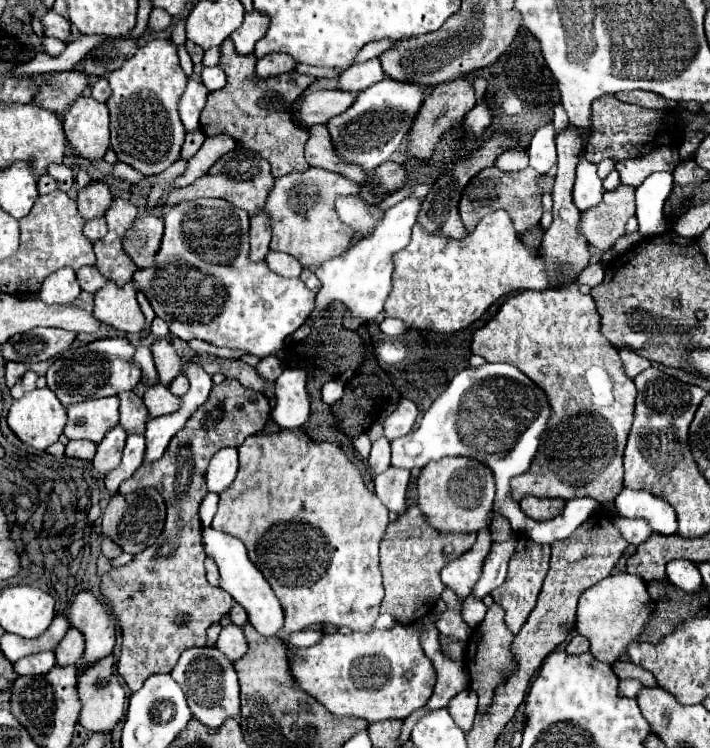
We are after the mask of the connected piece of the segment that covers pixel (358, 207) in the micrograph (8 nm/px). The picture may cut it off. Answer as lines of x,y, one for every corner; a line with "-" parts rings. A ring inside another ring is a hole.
338,198
336,210
340,220
354,232
362,232
362,236
372,234
382,218
382,212
376,206
366,204
362,198

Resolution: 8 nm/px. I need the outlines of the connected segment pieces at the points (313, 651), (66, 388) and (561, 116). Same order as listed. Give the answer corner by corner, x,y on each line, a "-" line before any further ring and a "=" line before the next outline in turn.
424,622
418,624
396,624
390,630
370,630
370,632
350,632
350,634
324,634
322,640
310,648
298,648
296,658
290,662
290,672
296,684
324,704
334,716
354,716
364,718
366,722
382,722
382,720
404,720
414,710
426,706
434,692
436,670
432,662
426,658
420,646
420,632
424,630
=
104,338
104,340
96,340
96,342
90,342
86,346
80,346
80,348
68,348
66,352
62,352
54,364
48,368
46,372
46,380
48,380
48,388
58,396
58,400
64,404
64,406
70,406
70,404
76,404
76,402
84,402
88,398
102,398
102,396
116,396
120,392
126,392
126,390
134,390
136,384
142,380
142,372
140,368
134,364
132,356
134,356
136,348
126,340
126,338
=
558,104
558,106
554,108
554,120
552,120
552,124
554,124
554,132
556,132
556,136
558,136
562,130
568,128
568,116
566,116
562,104

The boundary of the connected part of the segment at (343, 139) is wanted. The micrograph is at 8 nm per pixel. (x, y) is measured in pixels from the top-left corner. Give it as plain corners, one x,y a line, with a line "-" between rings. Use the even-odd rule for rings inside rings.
382,80
356,98
356,102
344,112
328,120
328,130
334,142
336,152
354,164
360,164
366,174
372,174
376,166
388,160
388,156
400,146
404,134
410,130
416,112
422,102
430,96
432,86
420,86
412,82
398,80

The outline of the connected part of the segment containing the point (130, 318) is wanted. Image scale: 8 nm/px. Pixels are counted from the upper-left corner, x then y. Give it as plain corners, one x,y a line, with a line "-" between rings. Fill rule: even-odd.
108,282
94,294
94,302
94,316
102,324
122,332
144,332
146,318
138,306
136,288
132,282
128,282
124,288

